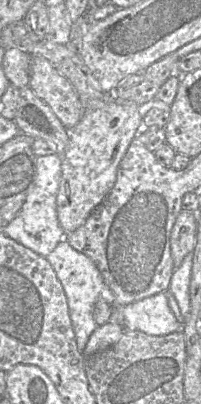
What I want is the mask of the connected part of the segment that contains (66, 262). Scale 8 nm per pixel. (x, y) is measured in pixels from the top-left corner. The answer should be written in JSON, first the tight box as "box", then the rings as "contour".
{"box":[46,239,115,353],"contour":[[[66,239],[61,240],[46,259],[52,266],[64,290],[77,348],[82,353],[91,334],[98,327],[94,319],[96,303],[105,301],[115,307],[115,297],[96,265],[87,256],[72,248]]]}

